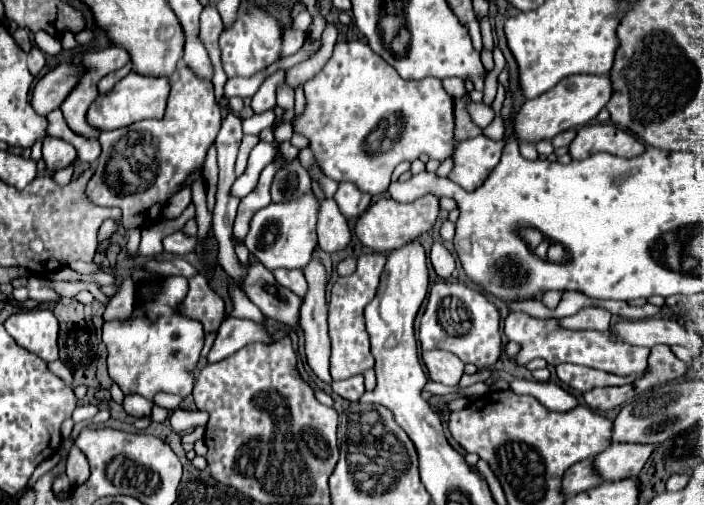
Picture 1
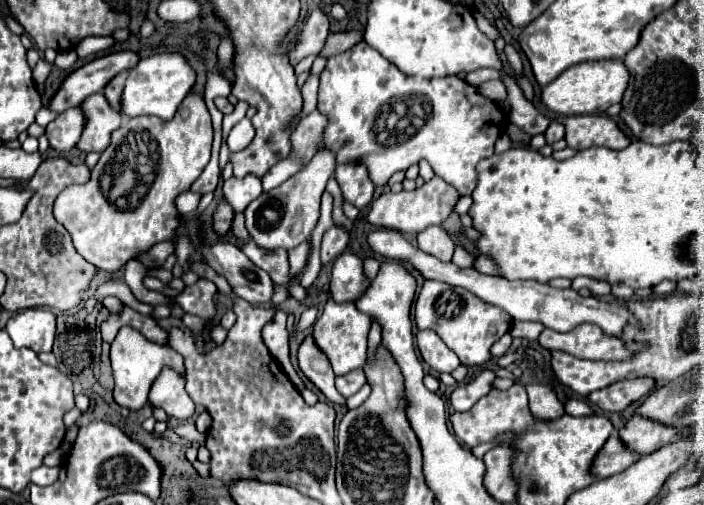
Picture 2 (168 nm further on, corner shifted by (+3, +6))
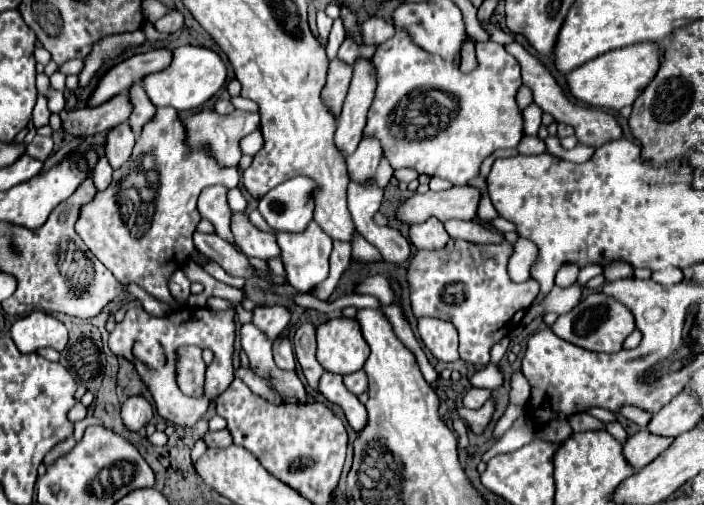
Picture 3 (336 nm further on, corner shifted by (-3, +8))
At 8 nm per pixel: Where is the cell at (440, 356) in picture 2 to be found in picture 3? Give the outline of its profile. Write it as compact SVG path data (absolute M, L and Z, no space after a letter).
M422 317L418 319L418 333L436 359L444 363L458 359L458 333L450 321Z

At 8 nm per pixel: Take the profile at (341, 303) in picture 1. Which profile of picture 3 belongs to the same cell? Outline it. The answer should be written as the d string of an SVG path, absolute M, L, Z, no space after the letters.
M330 319L316 327L316 359L328 373L348 375L360 371L370 355L356 319Z

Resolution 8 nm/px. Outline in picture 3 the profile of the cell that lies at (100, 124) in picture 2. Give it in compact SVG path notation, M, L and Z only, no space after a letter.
M122 123L110 131L110 135L106 139L106 157L114 169L118 169L126 163L126 159L130 157L132 149L134 149L134 141L136 141L136 137L134 137L130 125L126 125L126 123Z

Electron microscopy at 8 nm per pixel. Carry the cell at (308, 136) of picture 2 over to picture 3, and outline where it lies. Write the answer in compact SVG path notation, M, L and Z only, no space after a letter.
M334 57L330 61L330 73L328 73L328 81L326 81L326 87L322 91L322 97L336 117L342 111L342 103L344 103L346 93L348 93L350 77L352 77L352 65Z

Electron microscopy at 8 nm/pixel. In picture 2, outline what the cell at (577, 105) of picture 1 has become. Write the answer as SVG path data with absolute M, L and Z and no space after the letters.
M620 59L578 63L570 69L566 69L556 81L546 85L540 93L540 101L548 111L556 113L558 117L604 113L610 105L620 103L622 93L628 87L628 79L630 79L630 73Z

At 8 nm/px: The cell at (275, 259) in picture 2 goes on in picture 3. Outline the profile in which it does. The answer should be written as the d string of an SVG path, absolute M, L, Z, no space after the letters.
M232 213L232 233L238 247L248 257L258 257L262 261L280 255L280 247L276 243L274 233L262 233L256 229L246 213Z

